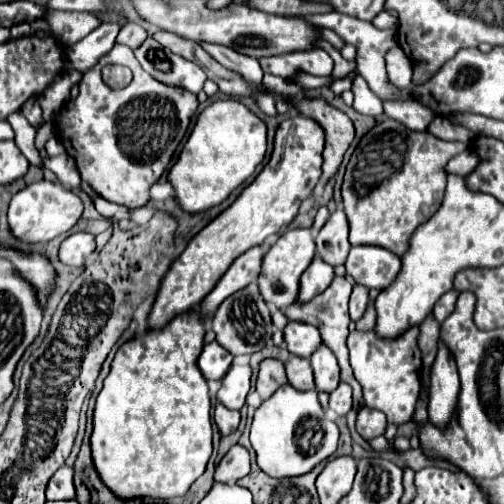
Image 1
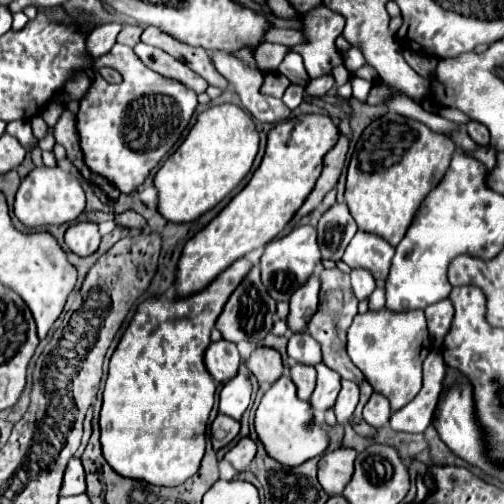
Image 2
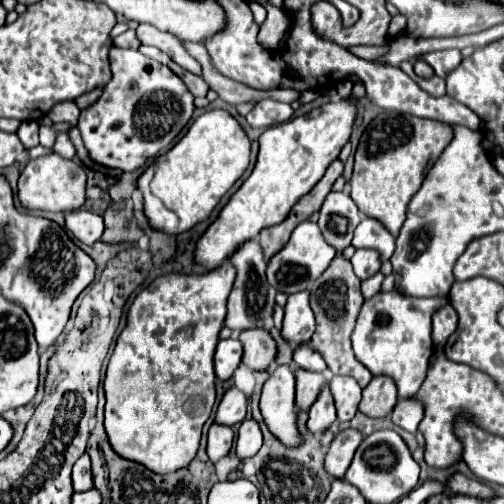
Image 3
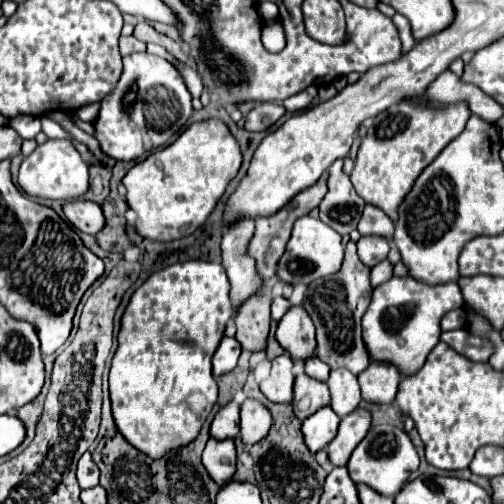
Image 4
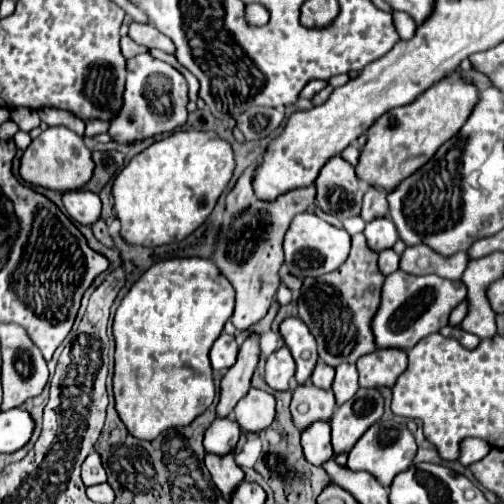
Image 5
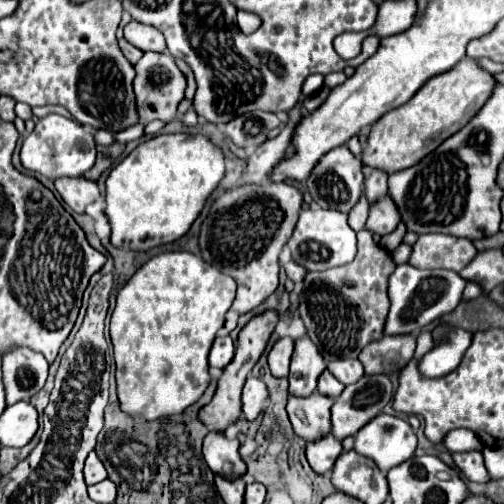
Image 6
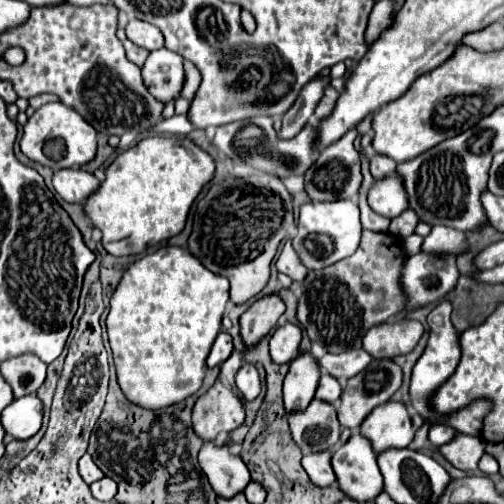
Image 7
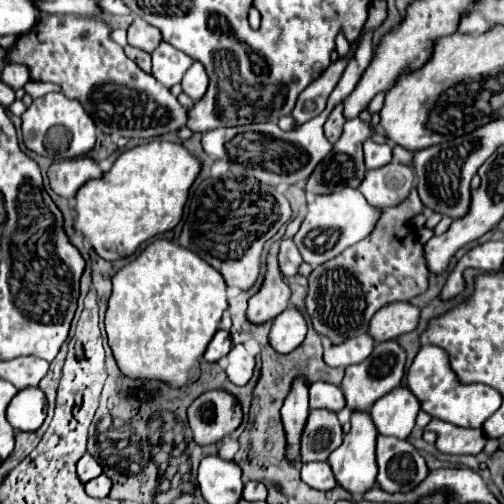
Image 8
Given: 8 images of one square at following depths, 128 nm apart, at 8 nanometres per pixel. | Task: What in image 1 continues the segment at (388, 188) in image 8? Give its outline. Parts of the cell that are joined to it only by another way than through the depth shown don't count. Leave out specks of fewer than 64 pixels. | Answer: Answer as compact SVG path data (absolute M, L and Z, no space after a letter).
M356 284L350 296L350 320L358 322L364 316L366 306L368 306L368 288Z

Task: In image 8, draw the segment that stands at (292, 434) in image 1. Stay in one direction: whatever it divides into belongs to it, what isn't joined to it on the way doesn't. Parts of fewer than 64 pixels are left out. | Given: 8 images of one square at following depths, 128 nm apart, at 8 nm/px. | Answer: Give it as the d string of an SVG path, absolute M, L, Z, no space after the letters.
M288 306L272 322L270 346L278 354L290 354L302 344L304 336L306 336L306 320L294 306Z

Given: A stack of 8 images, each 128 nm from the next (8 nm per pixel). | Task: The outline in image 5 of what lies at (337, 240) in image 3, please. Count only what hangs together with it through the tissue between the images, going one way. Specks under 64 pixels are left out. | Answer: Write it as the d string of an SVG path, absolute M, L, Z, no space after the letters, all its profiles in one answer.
M340 156L328 160L316 178L316 204L322 212L346 220L360 214L364 188L356 180L354 168Z

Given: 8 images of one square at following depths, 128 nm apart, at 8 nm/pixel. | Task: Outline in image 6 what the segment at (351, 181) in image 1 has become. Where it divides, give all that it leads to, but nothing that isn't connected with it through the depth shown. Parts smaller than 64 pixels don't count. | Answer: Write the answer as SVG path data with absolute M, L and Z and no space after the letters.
M472 58L460 60L456 68L428 80L428 84L424 84L424 88L420 88L420 92L412 96L408 104L386 112L376 124L372 124L368 144L362 152L362 164L378 168L386 174L394 174L418 164L424 156L434 152L446 138L456 134L476 116L476 112L492 94L494 84L494 78L478 68Z

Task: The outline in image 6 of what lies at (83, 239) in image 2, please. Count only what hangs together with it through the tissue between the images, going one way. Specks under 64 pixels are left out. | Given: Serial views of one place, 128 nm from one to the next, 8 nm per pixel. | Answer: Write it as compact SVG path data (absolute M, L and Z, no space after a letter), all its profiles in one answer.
M60 178L60 180L54 180L54 184L56 184L56 190L60 192L62 200L78 214L82 214L86 210L86 206L92 204L100 196L96 182L86 180L86 178L76 178L76 180Z

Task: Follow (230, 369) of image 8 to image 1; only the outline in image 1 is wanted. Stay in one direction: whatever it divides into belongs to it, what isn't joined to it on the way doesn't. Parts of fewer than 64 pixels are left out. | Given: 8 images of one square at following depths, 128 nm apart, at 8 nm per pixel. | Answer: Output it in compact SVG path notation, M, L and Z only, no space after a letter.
M232 446L228 454L220 460L216 472L214 472L214 482L220 484L236 484L240 478L244 478L250 472L250 454L242 446Z

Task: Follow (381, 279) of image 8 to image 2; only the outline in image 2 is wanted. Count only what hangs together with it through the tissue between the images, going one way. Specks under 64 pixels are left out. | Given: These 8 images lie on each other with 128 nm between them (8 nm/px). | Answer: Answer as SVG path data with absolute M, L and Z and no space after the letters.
M332 268L332 270L322 270L320 280L322 280L320 304L318 304L318 310L314 312L314 316L308 320L308 332L322 346L322 362L328 364L332 370L336 370L344 380L352 380L352 382L358 384L358 388L360 388L360 402L358 402L358 406L356 406L356 410L352 414L352 422L350 424L352 424L356 434L360 434L364 438L374 438L376 430L370 424L366 424L364 418L362 418L362 408L364 408L364 404L368 402L368 398L372 394L372 386L364 380L362 372L352 364L352 360L346 354L346 330L352 324L354 316L358 314L358 300L356 300L356 296L352 296L350 276L340 272L338 268Z

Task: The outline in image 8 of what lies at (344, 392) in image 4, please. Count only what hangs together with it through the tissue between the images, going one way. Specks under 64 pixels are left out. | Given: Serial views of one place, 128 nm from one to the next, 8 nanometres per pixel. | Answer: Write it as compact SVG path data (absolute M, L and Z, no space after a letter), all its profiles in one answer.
M364 334L352 340L346 340L344 344L338 346L330 346L324 350L324 362L330 368L348 368L352 364L360 364L362 360L366 360L374 350L374 340Z

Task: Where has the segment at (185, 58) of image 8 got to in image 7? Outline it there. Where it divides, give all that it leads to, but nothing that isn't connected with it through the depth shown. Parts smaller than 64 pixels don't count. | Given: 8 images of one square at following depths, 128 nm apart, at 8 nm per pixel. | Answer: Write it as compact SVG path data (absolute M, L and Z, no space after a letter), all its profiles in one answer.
M168 48L152 50L142 66L142 80L148 92L162 104L176 100L184 86L182 58Z

